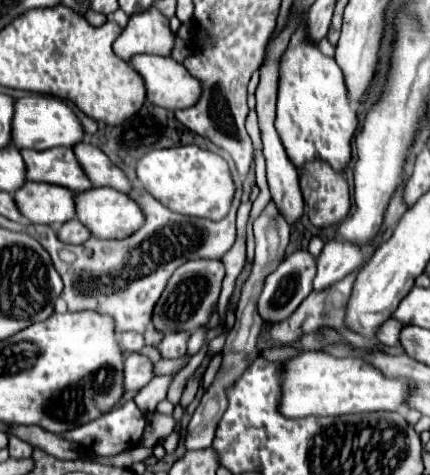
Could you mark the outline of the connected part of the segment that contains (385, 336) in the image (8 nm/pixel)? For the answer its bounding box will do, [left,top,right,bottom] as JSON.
[377,318,405,346]

